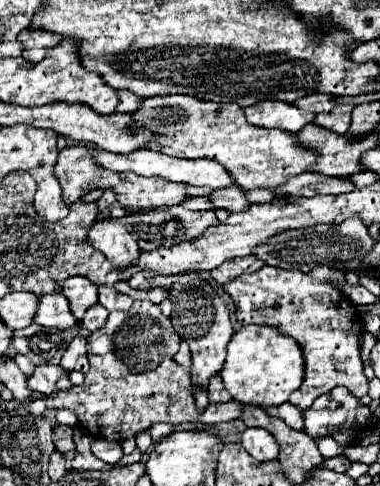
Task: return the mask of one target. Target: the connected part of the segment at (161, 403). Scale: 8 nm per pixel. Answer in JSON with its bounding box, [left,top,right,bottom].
[53,300,245,442]

